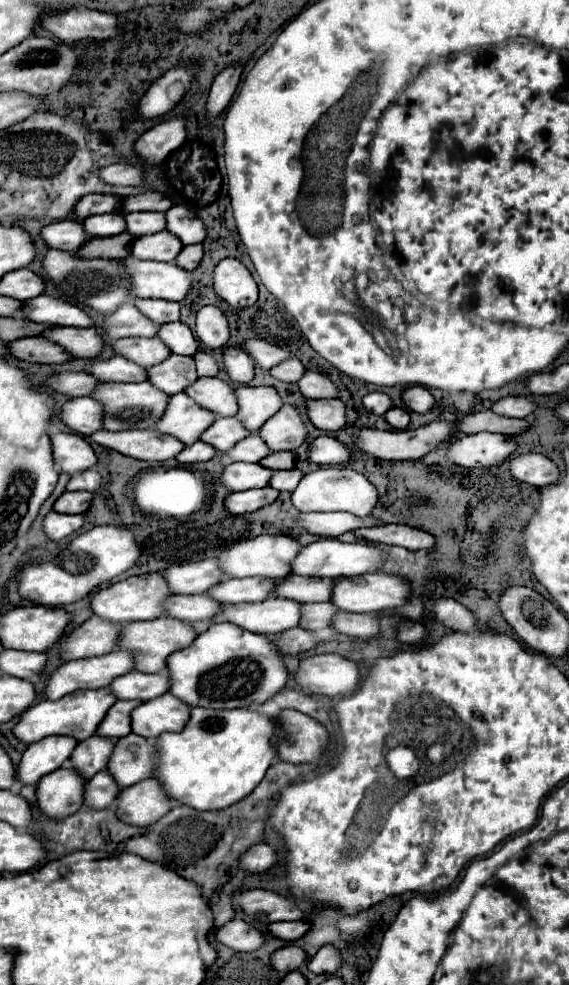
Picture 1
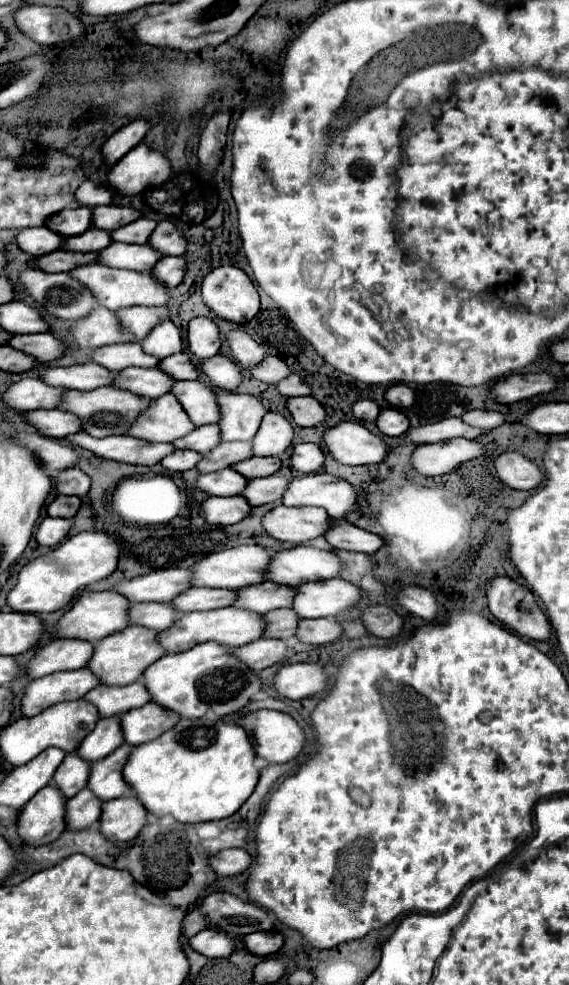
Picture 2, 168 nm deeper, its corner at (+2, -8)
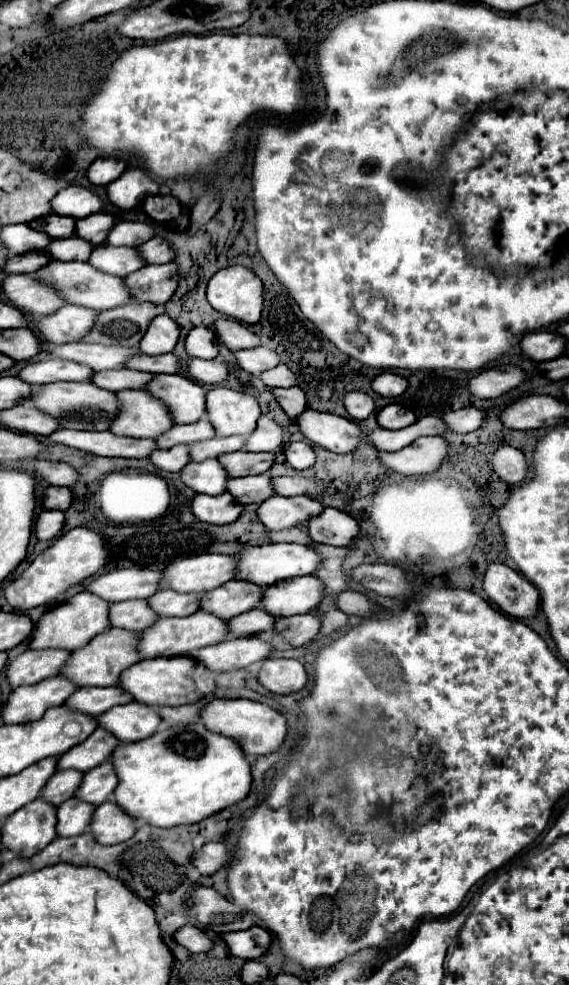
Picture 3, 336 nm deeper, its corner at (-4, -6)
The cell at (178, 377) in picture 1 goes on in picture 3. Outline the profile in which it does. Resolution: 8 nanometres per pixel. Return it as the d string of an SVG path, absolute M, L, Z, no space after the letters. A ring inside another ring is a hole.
M121 368L121 370L105 370L105 372L97 372L93 374L93 384L103 388L103 390L111 390L111 392L119 392L119 390L127 390L127 388L135 388L141 390L155 374L149 372L137 372L137 370L129 370L129 368Z

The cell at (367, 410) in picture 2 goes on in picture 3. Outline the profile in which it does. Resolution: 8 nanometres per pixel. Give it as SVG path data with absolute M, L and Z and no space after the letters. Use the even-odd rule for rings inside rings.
M357 390L347 392L343 398L343 404L345 404L347 414L353 420L365 420L369 414L375 412L375 404L373 404L371 396L365 392L357 392Z

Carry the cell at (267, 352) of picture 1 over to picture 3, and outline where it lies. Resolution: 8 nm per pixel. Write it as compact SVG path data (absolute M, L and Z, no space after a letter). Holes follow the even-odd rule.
M219 318L215 320L215 332L219 340L229 348L229 350L245 350L245 348L255 348L261 346L261 340L257 334L247 330L241 322L233 318Z

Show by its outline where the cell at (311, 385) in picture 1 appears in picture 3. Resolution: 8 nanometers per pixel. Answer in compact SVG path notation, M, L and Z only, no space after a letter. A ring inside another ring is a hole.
M279 364L273 370L265 370L265 374L259 374L259 378L269 388L291 388L291 386L297 386L295 374L285 364Z

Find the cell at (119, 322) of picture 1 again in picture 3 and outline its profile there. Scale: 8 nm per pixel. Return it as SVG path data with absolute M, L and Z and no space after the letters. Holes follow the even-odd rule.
M65 304L57 312L39 318L37 330L51 344L77 342L79 338L83 338L91 330L95 318L97 318L97 312L93 312L89 308Z

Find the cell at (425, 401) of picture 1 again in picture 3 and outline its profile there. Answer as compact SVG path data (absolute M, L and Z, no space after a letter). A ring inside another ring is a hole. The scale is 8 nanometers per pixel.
M381 372L373 378L371 382L371 388L381 394L381 396L387 396L387 398L397 398L405 392L407 388L407 380L399 374L393 374L393 372Z

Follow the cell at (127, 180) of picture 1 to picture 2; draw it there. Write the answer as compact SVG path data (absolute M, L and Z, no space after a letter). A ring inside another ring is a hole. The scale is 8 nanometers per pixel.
M85 180L85 182L79 186L79 190L75 192L75 200L77 200L81 206L95 208L95 206L101 206L101 204L111 204L113 192L111 192L111 188L101 186L101 184L97 184L95 180Z

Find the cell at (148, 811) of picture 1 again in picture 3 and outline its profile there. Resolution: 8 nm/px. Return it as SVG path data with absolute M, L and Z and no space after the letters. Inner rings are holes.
M103 802L93 812L89 832L97 842L109 846L129 840L135 832L135 826L133 826L133 818L127 816L117 804Z

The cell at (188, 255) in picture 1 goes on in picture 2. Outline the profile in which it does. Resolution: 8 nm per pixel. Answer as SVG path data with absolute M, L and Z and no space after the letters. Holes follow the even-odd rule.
M167 256L161 258L155 268L151 270L151 274L161 280L165 286L175 288L181 284L183 276L185 276L185 258L183 256Z

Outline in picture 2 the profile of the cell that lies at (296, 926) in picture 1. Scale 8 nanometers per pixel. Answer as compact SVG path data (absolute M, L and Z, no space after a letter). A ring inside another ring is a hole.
M253 932L253 934L247 934L245 936L245 942L243 946L257 954L257 956L271 956L271 954L277 954L277 950L281 950L285 944L285 938L283 934L279 932Z

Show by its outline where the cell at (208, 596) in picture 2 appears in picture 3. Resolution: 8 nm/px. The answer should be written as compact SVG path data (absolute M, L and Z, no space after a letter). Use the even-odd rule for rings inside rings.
M161 590L153 594L153 598L147 598L149 606L159 616L185 616L199 610L199 596L197 594L181 594L173 590ZM195 606L195 608L185 608Z

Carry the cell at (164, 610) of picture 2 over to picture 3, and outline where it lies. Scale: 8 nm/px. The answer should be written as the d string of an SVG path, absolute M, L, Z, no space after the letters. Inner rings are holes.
M145 600L115 602L109 606L111 628L141 632L141 630L149 628L155 620L157 620L157 614L149 608L149 604Z

